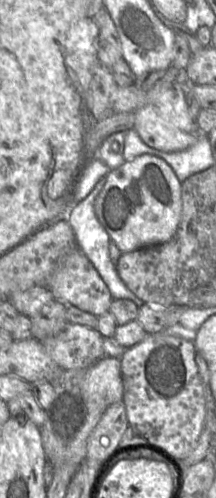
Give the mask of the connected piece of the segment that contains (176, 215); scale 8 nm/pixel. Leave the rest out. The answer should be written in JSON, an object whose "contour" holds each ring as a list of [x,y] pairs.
{"contour":[[[142,154],[111,170],[94,203],[97,219],[121,253],[156,246],[176,233],[182,212],[182,183],[161,158]]]}

